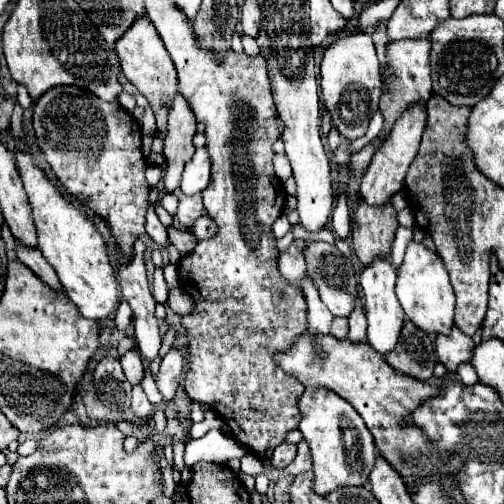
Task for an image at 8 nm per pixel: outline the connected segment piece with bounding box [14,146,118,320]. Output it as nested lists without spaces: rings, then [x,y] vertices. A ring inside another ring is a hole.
[[[18,146],[14,148],[14,158],[32,206],[38,250],[56,270],[62,288],[66,290],[68,298],[80,308],[80,312],[84,312],[84,318],[108,318],[118,308],[118,280],[114,276],[114,268],[110,266],[102,234],[86,216],[86,212],[78,208],[70,196],[62,194],[58,186],[46,176],[46,172],[36,166],[30,150]]]

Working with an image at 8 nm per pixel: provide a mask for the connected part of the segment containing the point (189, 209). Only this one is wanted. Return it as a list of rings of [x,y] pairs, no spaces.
[[[178,192],[178,212],[176,218],[180,220],[180,224],[184,226],[192,226],[196,218],[200,218],[204,214],[204,204],[202,204],[202,196],[194,194],[194,196],[184,196],[182,192]]]

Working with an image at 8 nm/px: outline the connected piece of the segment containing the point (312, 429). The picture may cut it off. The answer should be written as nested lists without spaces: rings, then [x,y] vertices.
[[[316,388],[305,390],[298,400],[298,410],[302,414],[298,430],[308,440],[312,452],[314,492],[324,496],[338,486],[364,486],[372,470],[376,446],[370,430],[352,404],[328,388]]]

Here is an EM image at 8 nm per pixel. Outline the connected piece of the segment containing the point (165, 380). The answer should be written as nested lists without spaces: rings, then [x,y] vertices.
[[[176,346],[172,348],[160,364],[160,374],[156,378],[158,390],[164,396],[164,402],[174,400],[176,388],[184,376],[184,366],[186,366],[186,348],[184,346]]]

